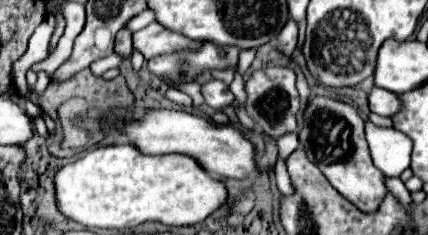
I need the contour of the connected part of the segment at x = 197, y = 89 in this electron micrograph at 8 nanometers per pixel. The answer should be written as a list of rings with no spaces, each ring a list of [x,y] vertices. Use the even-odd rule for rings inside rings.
[[[197,82],[182,83],[179,86],[179,90],[192,98],[194,107],[198,107],[205,102],[204,97],[201,94],[201,85]]]

